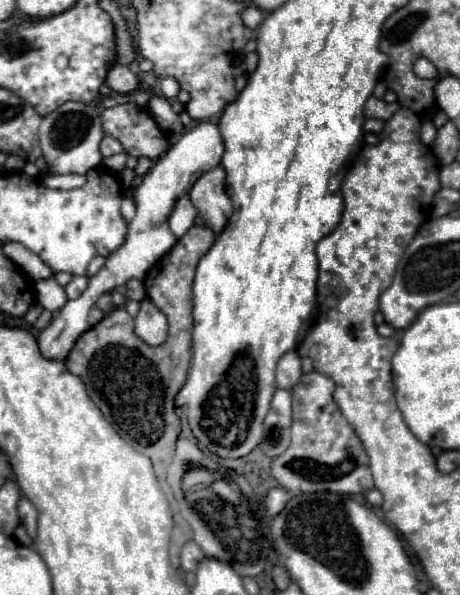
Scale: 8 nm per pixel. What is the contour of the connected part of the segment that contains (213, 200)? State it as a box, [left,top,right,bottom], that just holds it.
[190,167,232,235]

